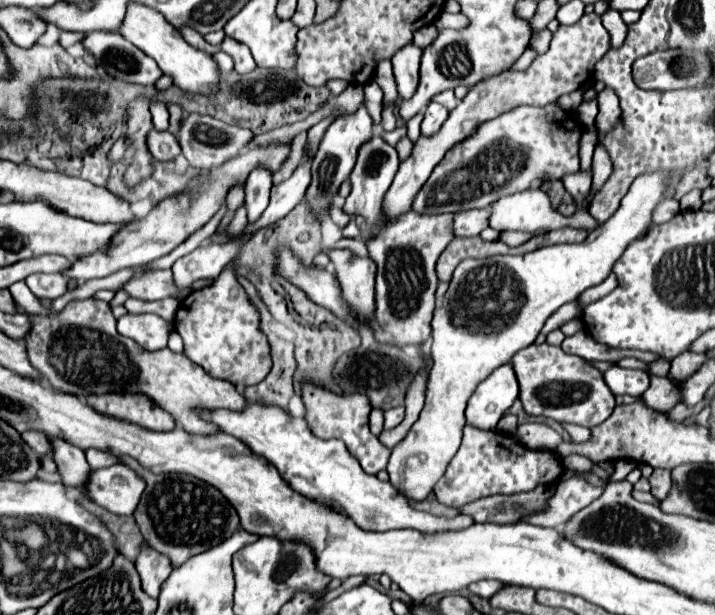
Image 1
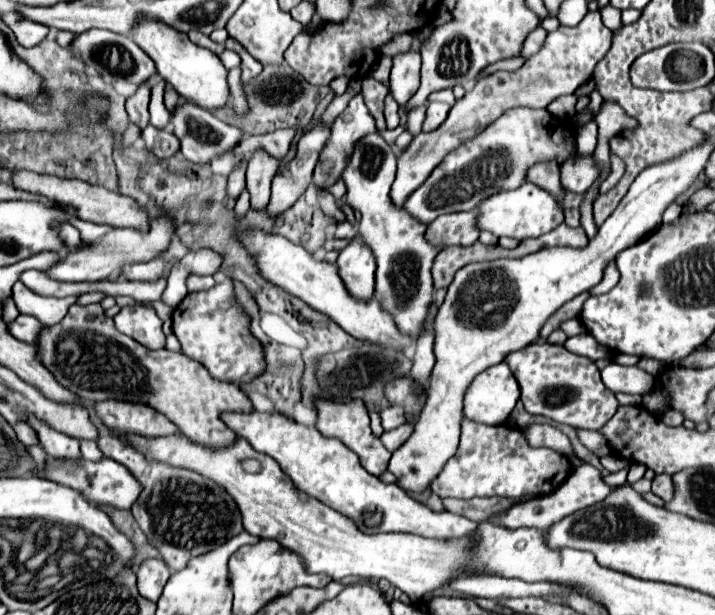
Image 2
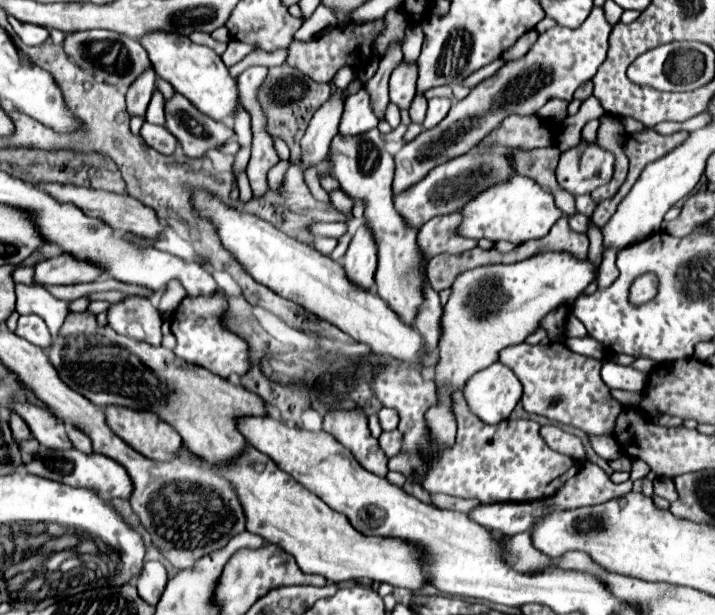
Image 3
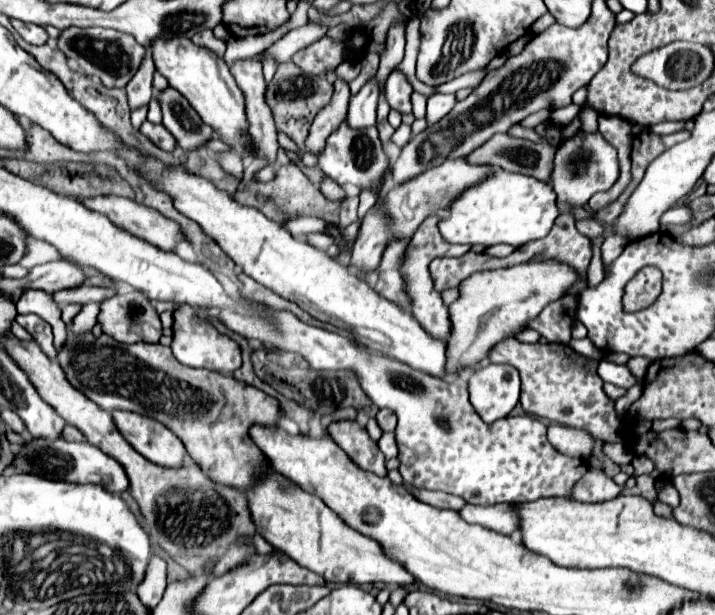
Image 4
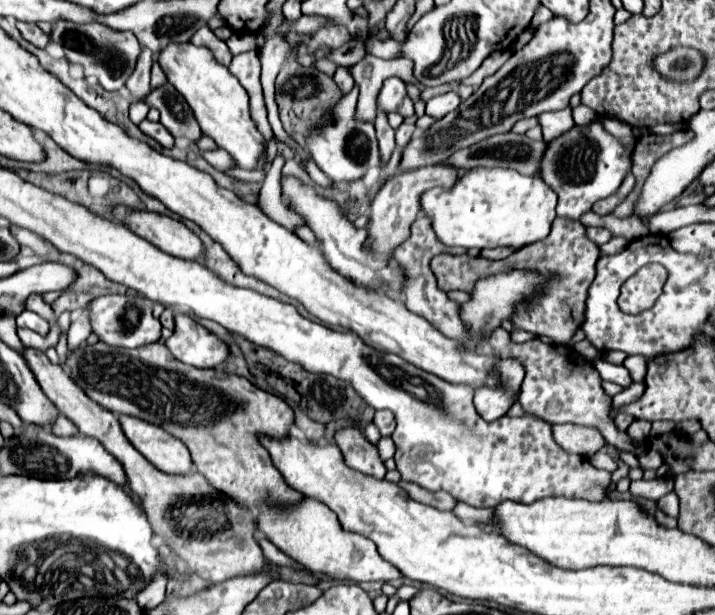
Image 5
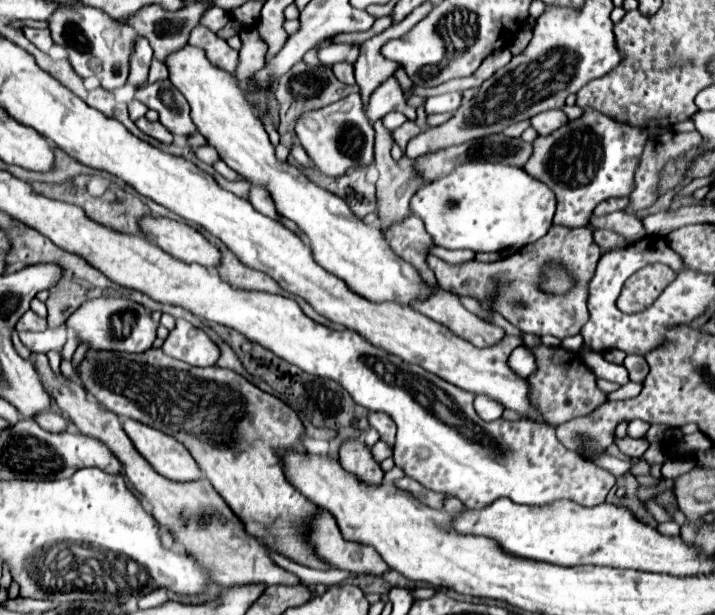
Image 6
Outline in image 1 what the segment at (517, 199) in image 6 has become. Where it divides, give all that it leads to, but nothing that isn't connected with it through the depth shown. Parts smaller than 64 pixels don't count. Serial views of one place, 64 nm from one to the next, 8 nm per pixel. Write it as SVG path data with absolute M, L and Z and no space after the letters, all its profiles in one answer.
M528 188L524 192L516 192L512 196L504 196L500 198L496 204L492 204L492 216L490 216L490 226L498 232L506 232L506 230L526 230L526 232L534 232L534 230L556 230L556 228L586 228L588 222L588 230L594 230L600 226L600 222L596 218L592 218L586 210L576 210L576 214L572 216L562 216L558 214L552 206L550 206L550 198L540 190L540 188Z

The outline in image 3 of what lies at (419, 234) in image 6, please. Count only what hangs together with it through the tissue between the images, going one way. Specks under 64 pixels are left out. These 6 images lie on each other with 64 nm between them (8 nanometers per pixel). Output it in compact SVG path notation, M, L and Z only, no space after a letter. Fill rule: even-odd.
M444 214L444 216L432 218L430 222L426 222L420 228L418 244L420 244L420 250L424 252L426 260L430 260L432 256L442 254L442 252L460 254L478 244L476 240L456 236L456 232L452 232L452 228L456 228L456 224L460 224L460 214ZM426 286L424 304L420 306L420 314L418 314L416 322L414 322L414 326L424 336L424 344L428 344L428 348L438 346L440 316L442 316L442 306L440 306L438 292L434 292L430 286ZM548 342L504 348L500 352L500 362L510 366L520 380L526 412L546 416L560 424L570 424L586 434L612 434L612 426L622 410L622 404L610 396L610 388L600 378L600 360L580 356L568 350L562 342Z

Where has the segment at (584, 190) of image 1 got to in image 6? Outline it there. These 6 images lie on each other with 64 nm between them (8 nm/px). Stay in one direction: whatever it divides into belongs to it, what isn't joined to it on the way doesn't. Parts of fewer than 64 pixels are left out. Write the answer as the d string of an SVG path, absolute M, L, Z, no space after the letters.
M584 108L582 118L570 120L550 136L540 136L534 142L534 154L524 170L556 194L558 206L554 224L568 228L586 226L596 204L614 196L628 196L648 136L648 130L620 124L594 108Z

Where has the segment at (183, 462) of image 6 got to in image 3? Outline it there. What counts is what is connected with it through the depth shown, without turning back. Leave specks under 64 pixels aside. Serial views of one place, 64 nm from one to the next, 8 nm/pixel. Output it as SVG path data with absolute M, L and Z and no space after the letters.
M108 406L104 408L104 414L106 424L116 436L152 460L170 460L182 444L180 434L154 412Z

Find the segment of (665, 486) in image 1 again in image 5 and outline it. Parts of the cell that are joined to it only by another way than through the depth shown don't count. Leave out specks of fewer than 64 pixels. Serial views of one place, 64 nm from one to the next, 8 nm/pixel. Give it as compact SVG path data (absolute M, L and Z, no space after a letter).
M668 492L658 500L658 508L662 508L670 516L679 516L679 499L674 492Z

